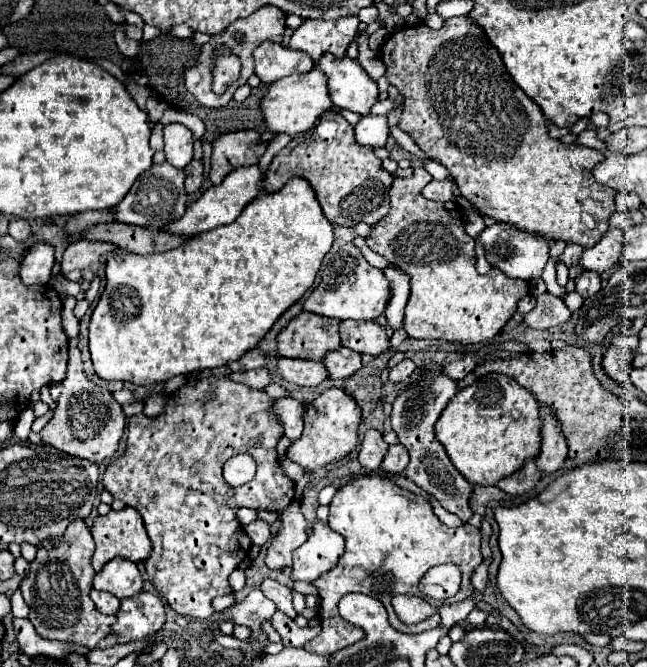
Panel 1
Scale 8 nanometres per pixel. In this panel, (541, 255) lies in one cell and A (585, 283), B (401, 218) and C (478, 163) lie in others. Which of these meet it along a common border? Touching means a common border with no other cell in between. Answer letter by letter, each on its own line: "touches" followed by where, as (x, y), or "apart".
A: apart
B: touches (510, 277)
C: touches (520, 229)

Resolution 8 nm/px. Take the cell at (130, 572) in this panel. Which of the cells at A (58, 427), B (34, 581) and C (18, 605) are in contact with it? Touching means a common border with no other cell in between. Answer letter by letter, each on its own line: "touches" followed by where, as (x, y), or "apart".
A: apart
B: touches (92, 580)
C: apart

